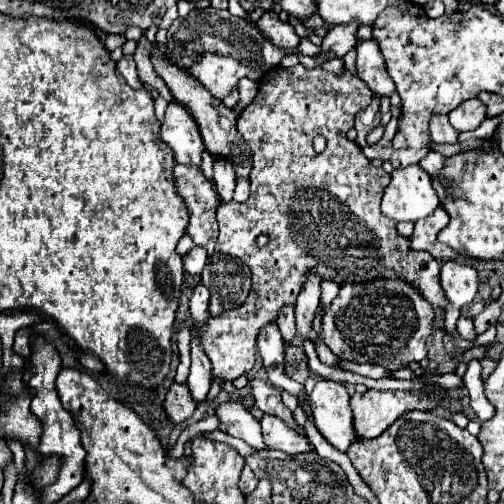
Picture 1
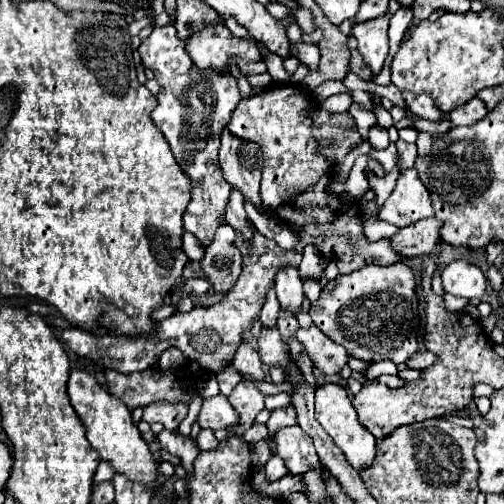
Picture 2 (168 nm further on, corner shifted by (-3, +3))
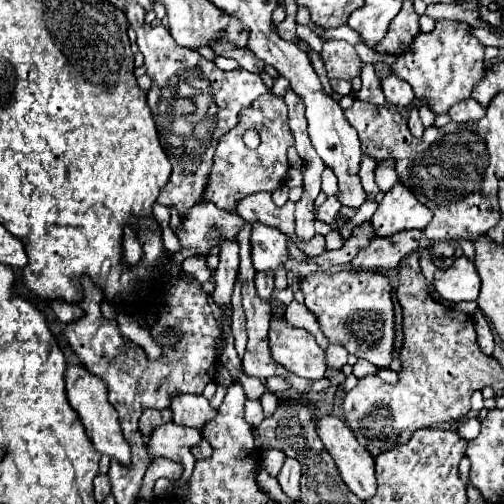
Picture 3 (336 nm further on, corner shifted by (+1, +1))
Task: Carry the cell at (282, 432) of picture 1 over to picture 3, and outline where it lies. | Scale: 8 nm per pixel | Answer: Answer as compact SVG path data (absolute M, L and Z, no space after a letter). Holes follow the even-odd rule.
M287 457L285 463L283 463L283 469L279 471L277 479L281 483L281 489L293 499L293 501L299 501L299 479L301 479L301 461L293 459L293 457Z

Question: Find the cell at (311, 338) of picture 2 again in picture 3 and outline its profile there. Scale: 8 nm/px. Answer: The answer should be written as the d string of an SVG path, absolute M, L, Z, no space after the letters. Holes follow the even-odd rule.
M293 301L287 311L285 311L285 321L289 321L289 325L295 325L299 329L305 329L309 333L313 333L317 345L325 351L329 347L329 341L325 341L325 335L321 333L319 325L317 325L317 319L313 319L313 315L309 313L309 309L305 309L301 303Z

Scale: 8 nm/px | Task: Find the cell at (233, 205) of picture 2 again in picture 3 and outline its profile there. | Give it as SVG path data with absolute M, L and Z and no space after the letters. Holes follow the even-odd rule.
M245 223L245 227L241 231L237 231L235 235L235 241L239 243L239 257L241 257L241 263L239 263L239 275L237 275L237 281L241 285L241 295L243 295L243 309L245 309L245 315L247 315L247 335L249 335L249 343L247 343L247 353L245 357L241 359L243 361L243 369L249 377L257 377L257 379L267 379L267 377L285 377L289 375L289 371L279 365L277 361L273 361L271 357L271 347L269 347L269 321L271 321L271 305L267 301L261 301L261 297L257 297L257 291L255 291L255 269L253 269L253 261L251 261L251 223Z

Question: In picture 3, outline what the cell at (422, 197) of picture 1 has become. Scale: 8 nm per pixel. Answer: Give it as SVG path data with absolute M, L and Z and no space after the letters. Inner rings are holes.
M397 183L385 193L371 223L379 237L389 237L405 229L423 231L431 217L431 209L425 209L425 205L421 205L405 185Z

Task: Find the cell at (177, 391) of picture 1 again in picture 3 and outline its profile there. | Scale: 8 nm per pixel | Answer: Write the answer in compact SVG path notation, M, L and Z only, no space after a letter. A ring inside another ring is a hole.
M149 409L149 411L145 411L145 413L141 415L141 419L139 419L139 431L141 431L143 435L147 435L147 433L151 433L155 427L165 425L165 423L171 423L171 421L173 421L173 411L171 411L171 409L161 409L161 411Z

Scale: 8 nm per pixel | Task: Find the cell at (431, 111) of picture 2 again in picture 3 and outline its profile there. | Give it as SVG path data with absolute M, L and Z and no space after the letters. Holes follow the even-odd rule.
M389 75L381 85L383 85L383 91L385 91L387 103L391 103L393 107L407 107L407 105L411 105L415 101L411 85L401 81L399 77Z

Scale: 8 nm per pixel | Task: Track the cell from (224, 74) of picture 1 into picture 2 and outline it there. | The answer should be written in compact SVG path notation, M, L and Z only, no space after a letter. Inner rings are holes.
M203 23L203 27L185 43L187 55L201 69L213 67L227 71L227 61L241 57L245 61L259 61L261 53L251 39L235 37L223 23Z

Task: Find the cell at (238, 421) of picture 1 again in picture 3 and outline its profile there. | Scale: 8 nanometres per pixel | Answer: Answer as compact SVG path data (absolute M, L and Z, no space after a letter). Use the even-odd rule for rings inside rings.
M179 395L171 403L173 407L173 421L177 425L203 429L209 421L217 417L217 409L203 395Z

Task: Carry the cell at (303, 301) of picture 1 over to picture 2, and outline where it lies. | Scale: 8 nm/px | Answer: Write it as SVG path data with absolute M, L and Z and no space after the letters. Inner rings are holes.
M309 243L305 245L303 261L299 263L299 273L301 273L301 277L313 277L313 279L319 279L321 267L319 267L317 247L313 247L313 245L309 245Z

